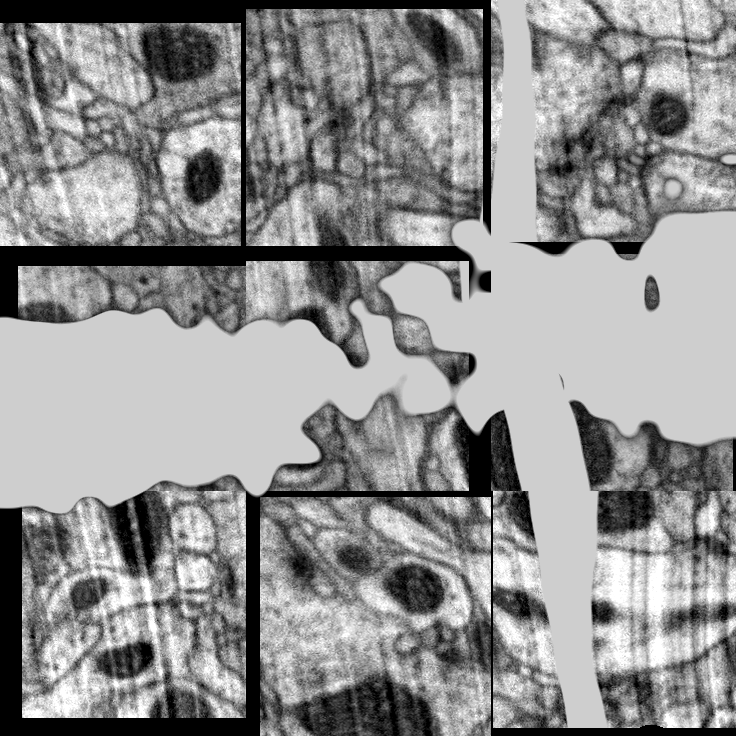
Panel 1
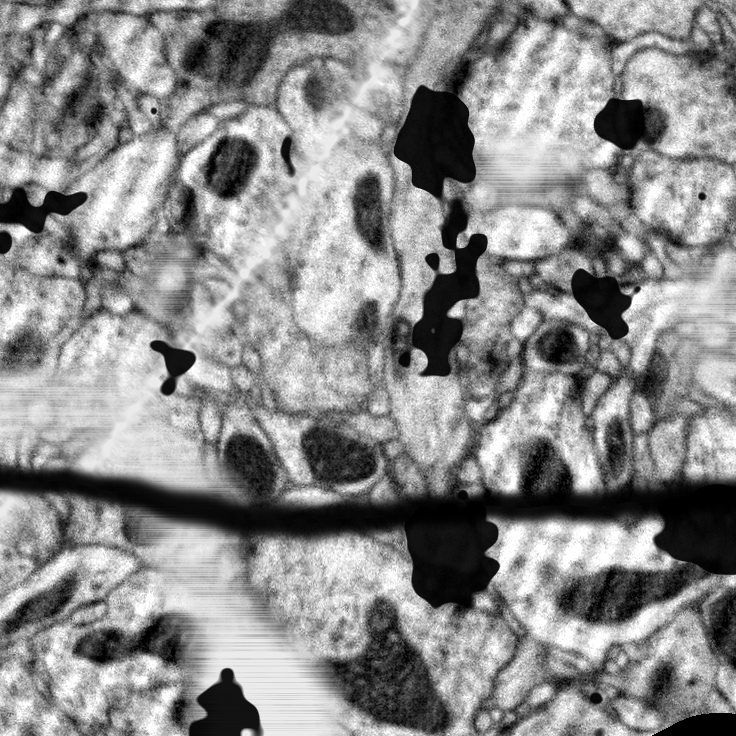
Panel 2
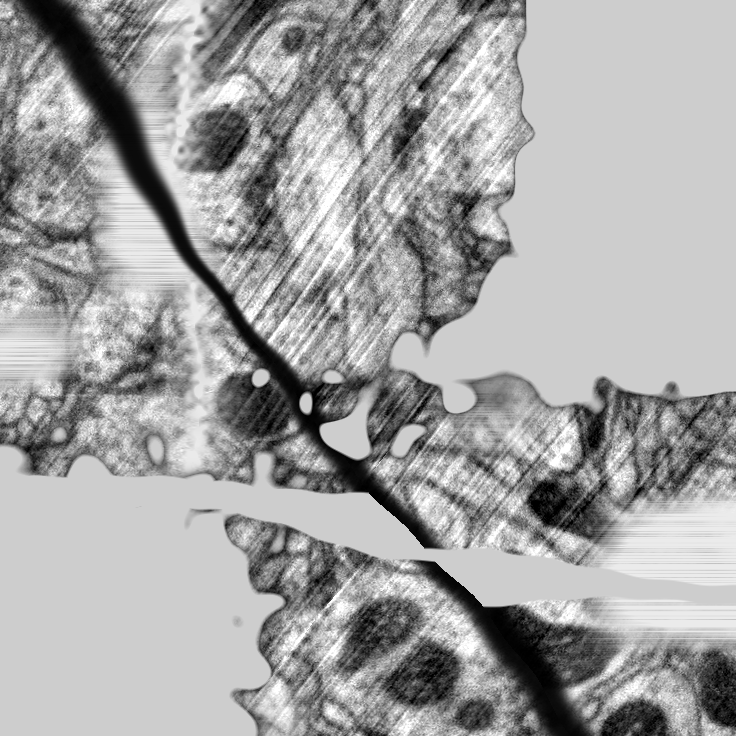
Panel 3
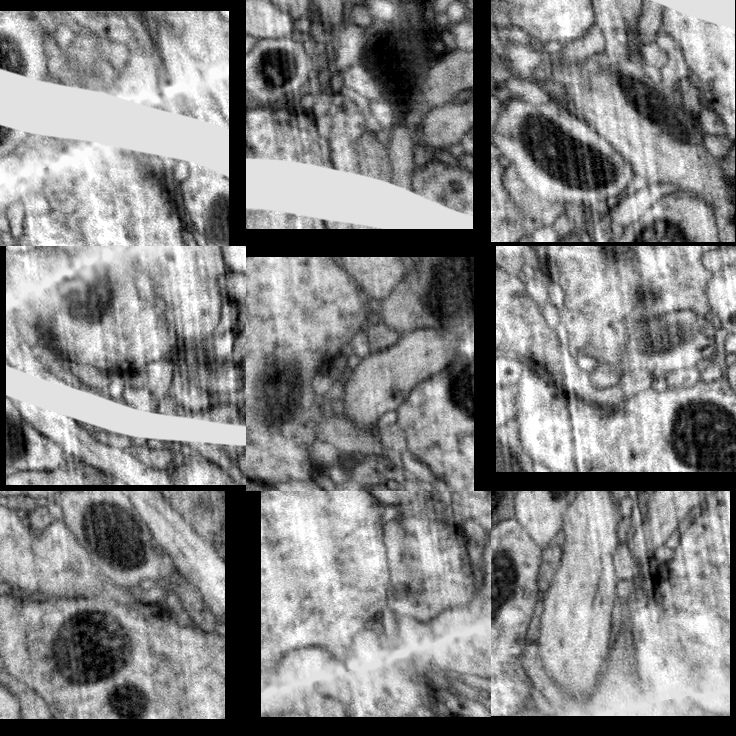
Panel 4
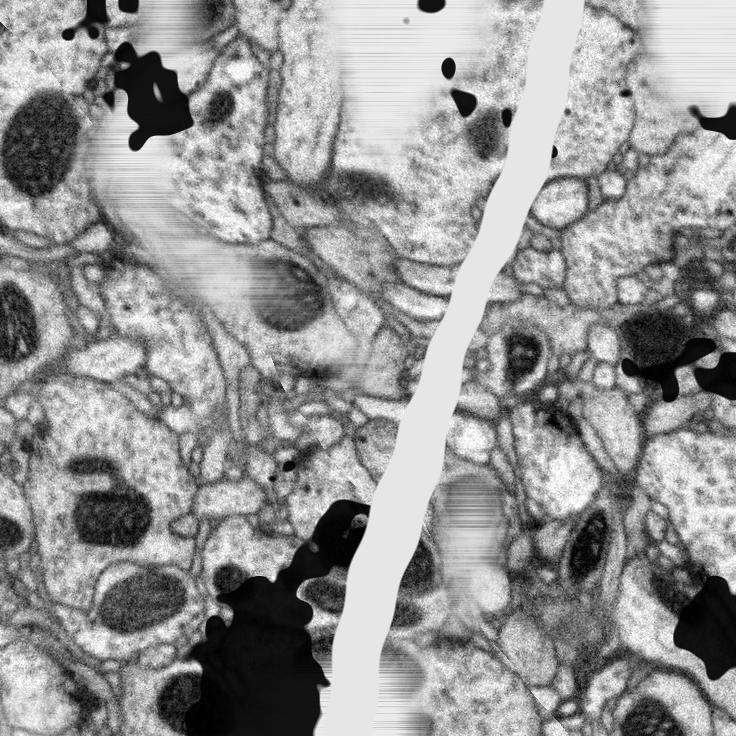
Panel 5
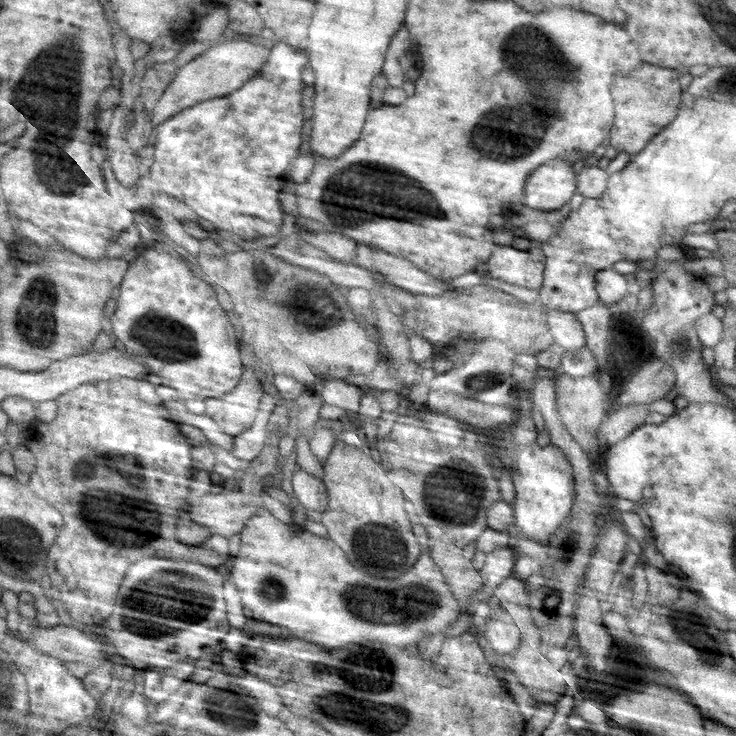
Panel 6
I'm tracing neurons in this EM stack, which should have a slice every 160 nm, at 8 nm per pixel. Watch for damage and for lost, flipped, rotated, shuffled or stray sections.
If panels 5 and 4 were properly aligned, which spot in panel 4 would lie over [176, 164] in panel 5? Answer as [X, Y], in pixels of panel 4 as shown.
[434, 431]

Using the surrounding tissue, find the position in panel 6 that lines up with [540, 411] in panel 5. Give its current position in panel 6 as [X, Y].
[517, 408]

